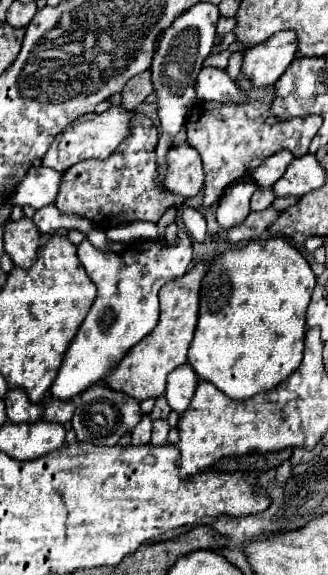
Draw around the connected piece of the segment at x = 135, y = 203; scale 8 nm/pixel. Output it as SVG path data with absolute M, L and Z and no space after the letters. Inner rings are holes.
M137 113L131 121L133 135L123 141L107 159L103 161L81 161L65 171L55 205L63 215L85 217L101 229L111 229L131 221L153 221L157 223L161 215L175 203L185 199L155 185L155 145L159 131L149 117Z

